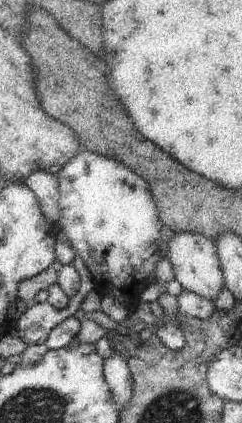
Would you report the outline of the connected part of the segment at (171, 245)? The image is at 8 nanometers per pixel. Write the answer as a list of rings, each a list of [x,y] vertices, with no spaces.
[[[173,231],[168,241],[165,242],[164,258],[170,264],[177,283],[182,289],[213,302],[213,299],[219,295],[221,288],[224,287],[213,242],[199,233],[189,231],[179,231],[179,233]]]

